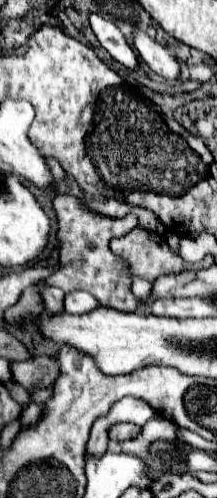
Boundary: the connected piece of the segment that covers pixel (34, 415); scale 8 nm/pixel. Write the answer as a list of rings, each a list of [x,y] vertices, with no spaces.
[[[30,404],[30,408],[26,408],[24,414],[22,414],[22,418],[20,418],[20,420],[22,420],[22,430],[30,428],[32,424],[38,424],[40,418],[42,418],[42,412],[44,412],[44,410],[40,410],[40,406]]]

